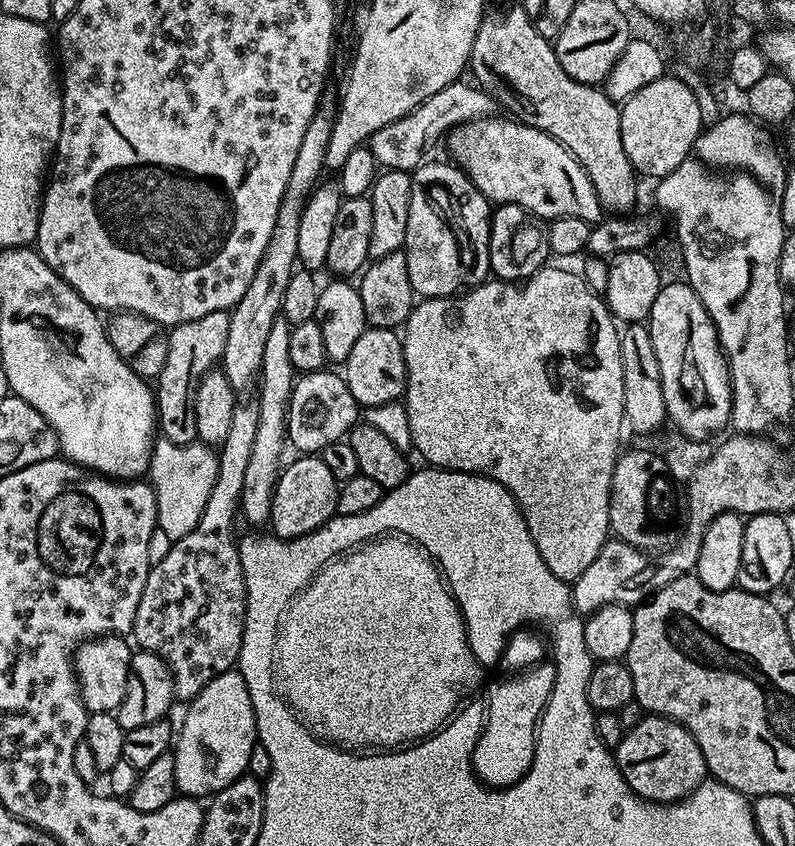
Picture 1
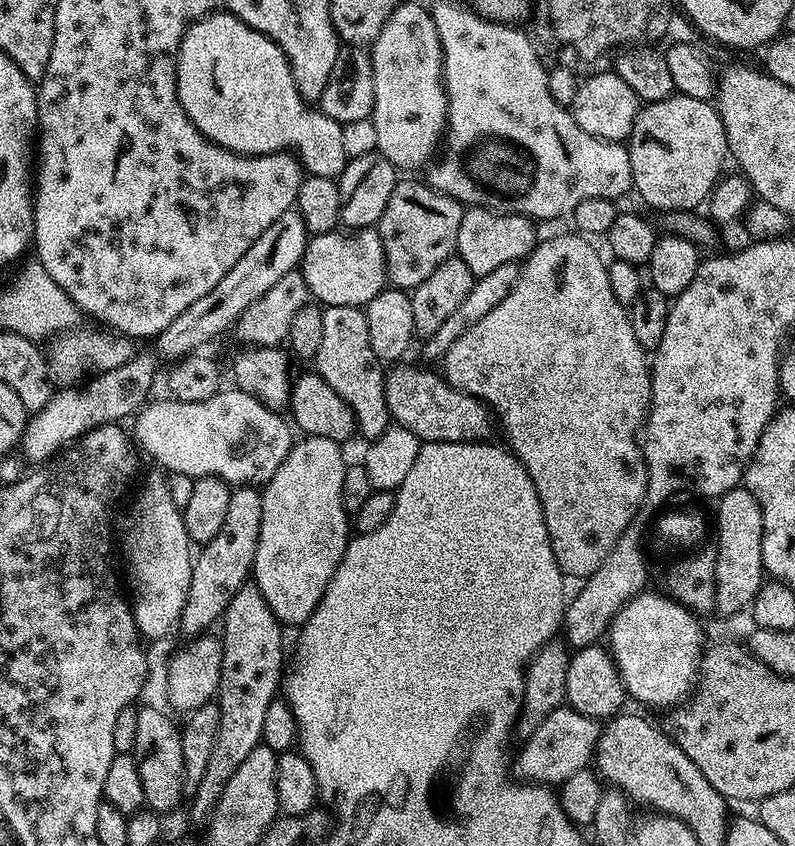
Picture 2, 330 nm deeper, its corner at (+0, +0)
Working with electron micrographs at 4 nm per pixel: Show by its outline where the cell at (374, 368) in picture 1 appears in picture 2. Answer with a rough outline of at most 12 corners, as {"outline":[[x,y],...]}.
{"outline":[[424,368],[387,369],[389,417],[421,442],[484,442],[494,416]]}

